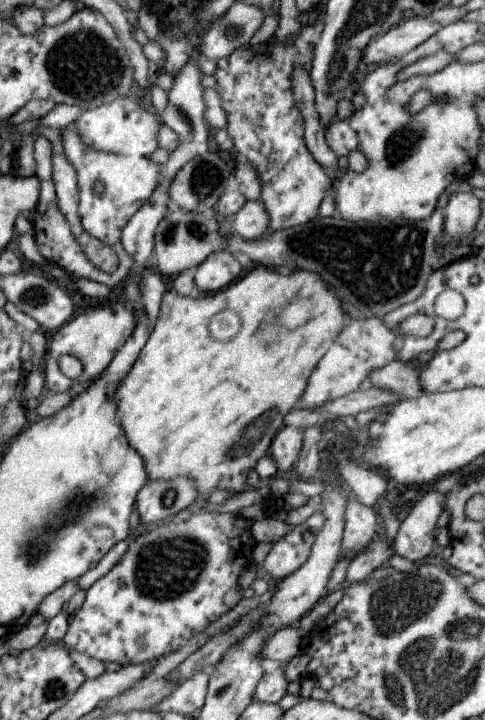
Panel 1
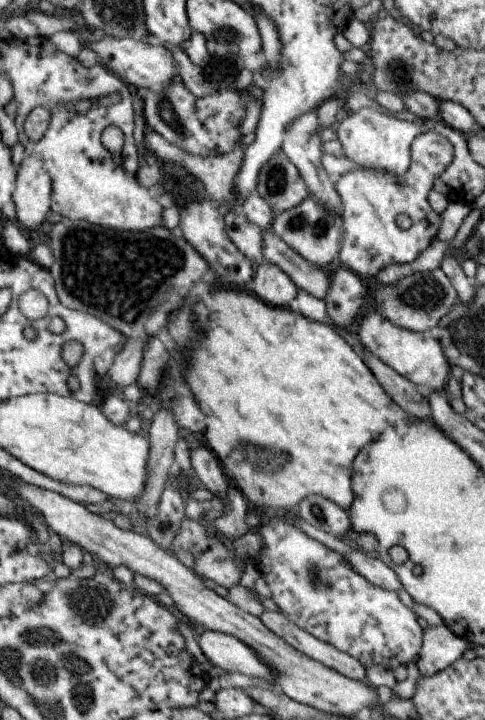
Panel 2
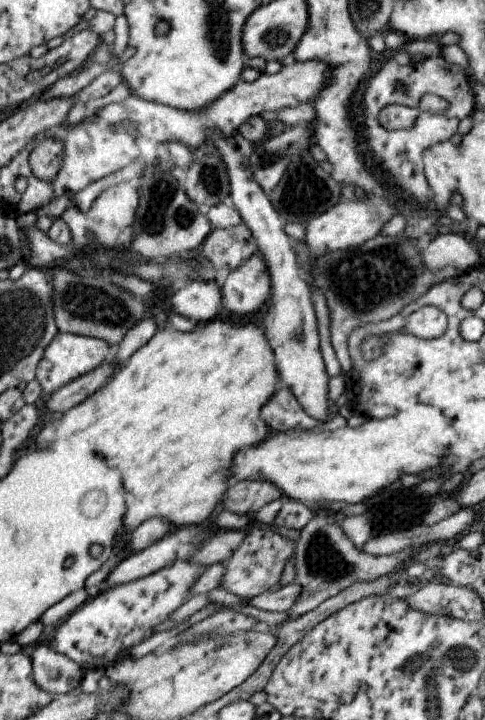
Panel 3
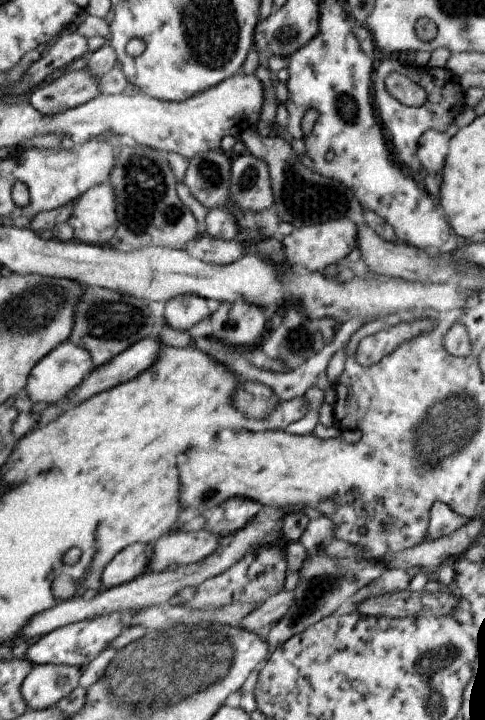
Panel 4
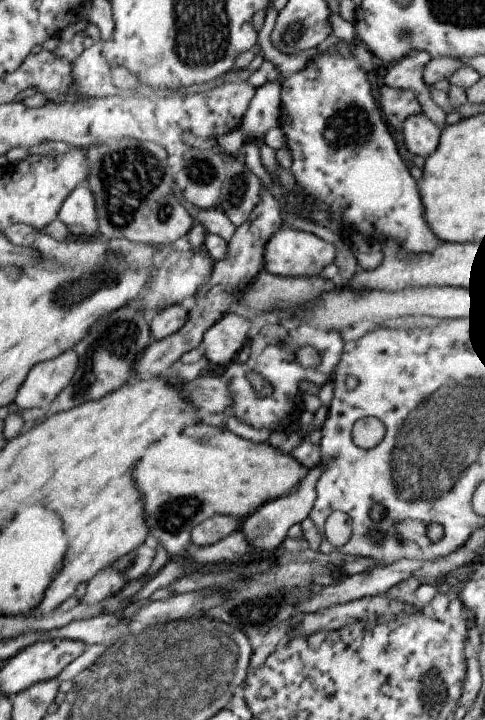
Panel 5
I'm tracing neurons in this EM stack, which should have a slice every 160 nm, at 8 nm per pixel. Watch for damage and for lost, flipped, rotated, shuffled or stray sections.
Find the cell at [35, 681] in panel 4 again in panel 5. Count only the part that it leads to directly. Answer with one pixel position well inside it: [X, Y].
[30, 708]

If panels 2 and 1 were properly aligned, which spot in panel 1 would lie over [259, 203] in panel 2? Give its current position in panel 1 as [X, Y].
[225, 203]

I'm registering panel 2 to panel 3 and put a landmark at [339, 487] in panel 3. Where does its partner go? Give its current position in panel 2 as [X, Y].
[145, 487]

